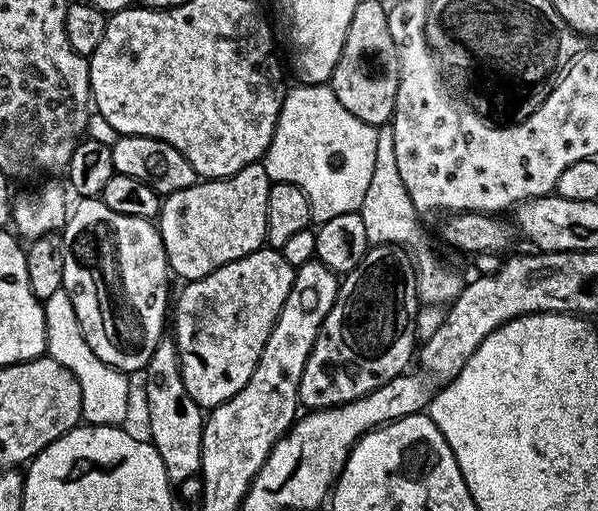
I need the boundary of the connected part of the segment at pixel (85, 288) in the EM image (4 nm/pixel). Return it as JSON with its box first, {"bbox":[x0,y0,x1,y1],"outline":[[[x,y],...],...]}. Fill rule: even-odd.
{"bbox":[60,198,172,373],"outline":[[[82,198],[77,203],[67,215],[60,232],[64,242],[62,287],[68,298],[72,298],[72,306],[76,306],[76,318],[80,318],[80,330],[98,357],[124,373],[141,373],[148,358],[152,358],[152,350],[156,350],[156,346],[164,339],[162,327],[168,324],[166,287],[172,281],[172,273],[166,260],[162,236],[151,221],[132,218],[128,214],[116,214],[116,210],[108,210],[101,198]]]}

